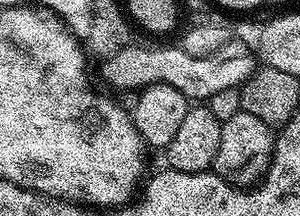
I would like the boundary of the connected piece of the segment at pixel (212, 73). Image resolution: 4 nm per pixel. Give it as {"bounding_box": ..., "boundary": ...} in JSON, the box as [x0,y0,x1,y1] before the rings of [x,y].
{"bounding_box":[103,41,257,101],"boundary":[[[232,41],[221,45],[217,53],[209,53],[209,57],[189,57],[178,45],[171,47],[135,47],[128,45],[120,49],[111,58],[104,58],[103,79],[118,89],[142,89],[154,83],[173,85],[177,93],[181,93],[188,101],[205,101],[213,97],[213,93],[230,87],[240,88],[243,82],[257,69],[257,55],[247,43]]]}

